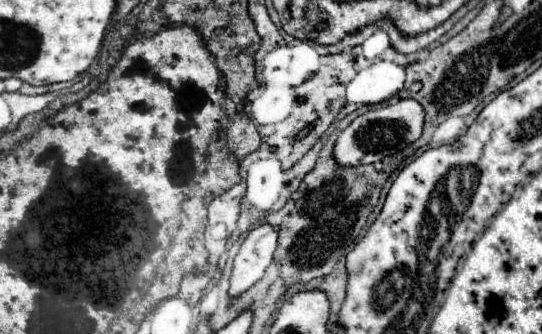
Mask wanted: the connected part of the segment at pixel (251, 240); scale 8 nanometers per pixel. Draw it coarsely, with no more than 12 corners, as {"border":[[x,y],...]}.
{"border":[[269,223],[249,231],[235,255],[233,297],[263,277],[279,233]]}

